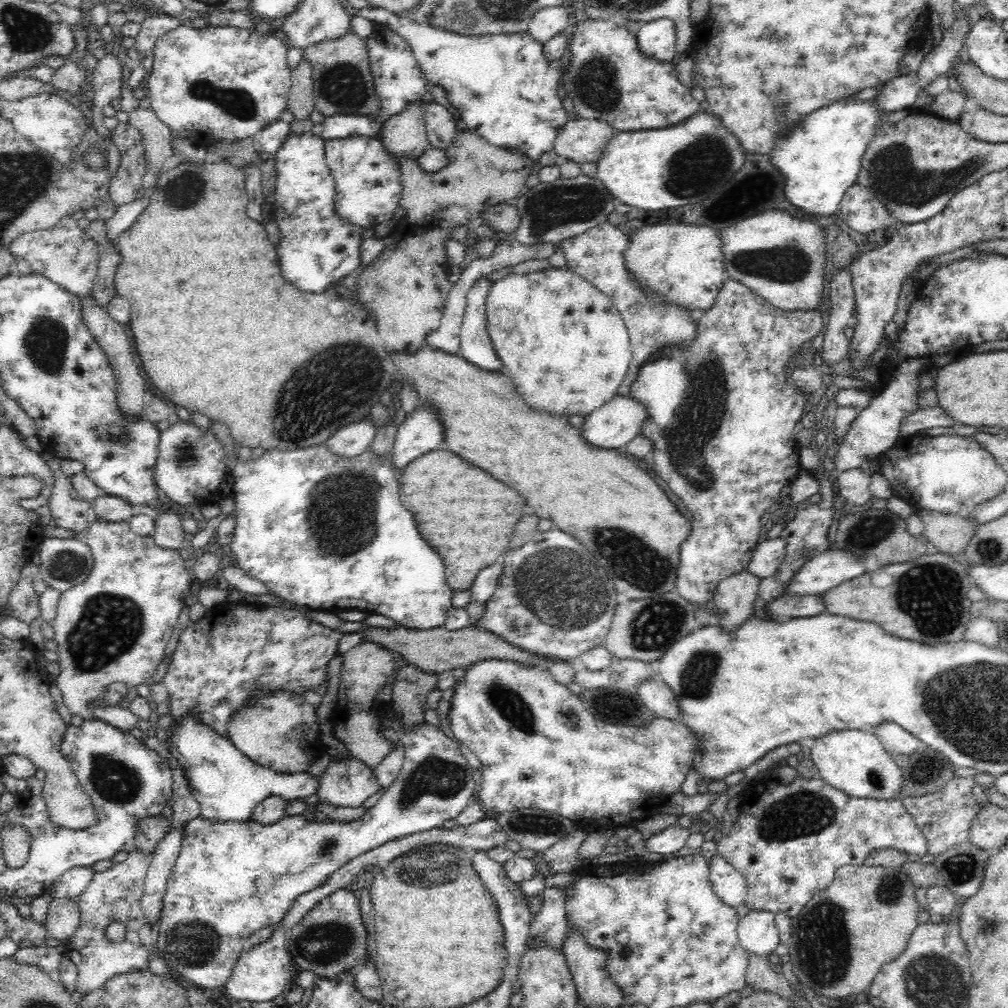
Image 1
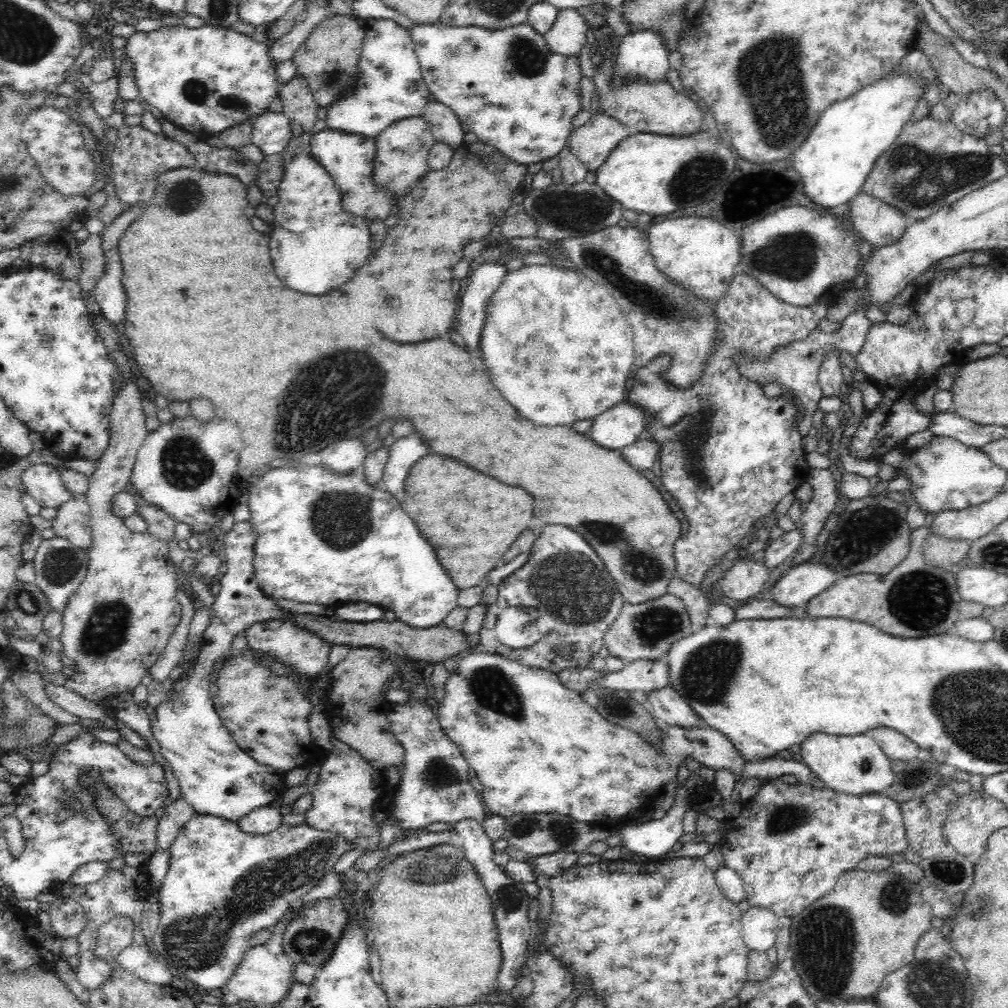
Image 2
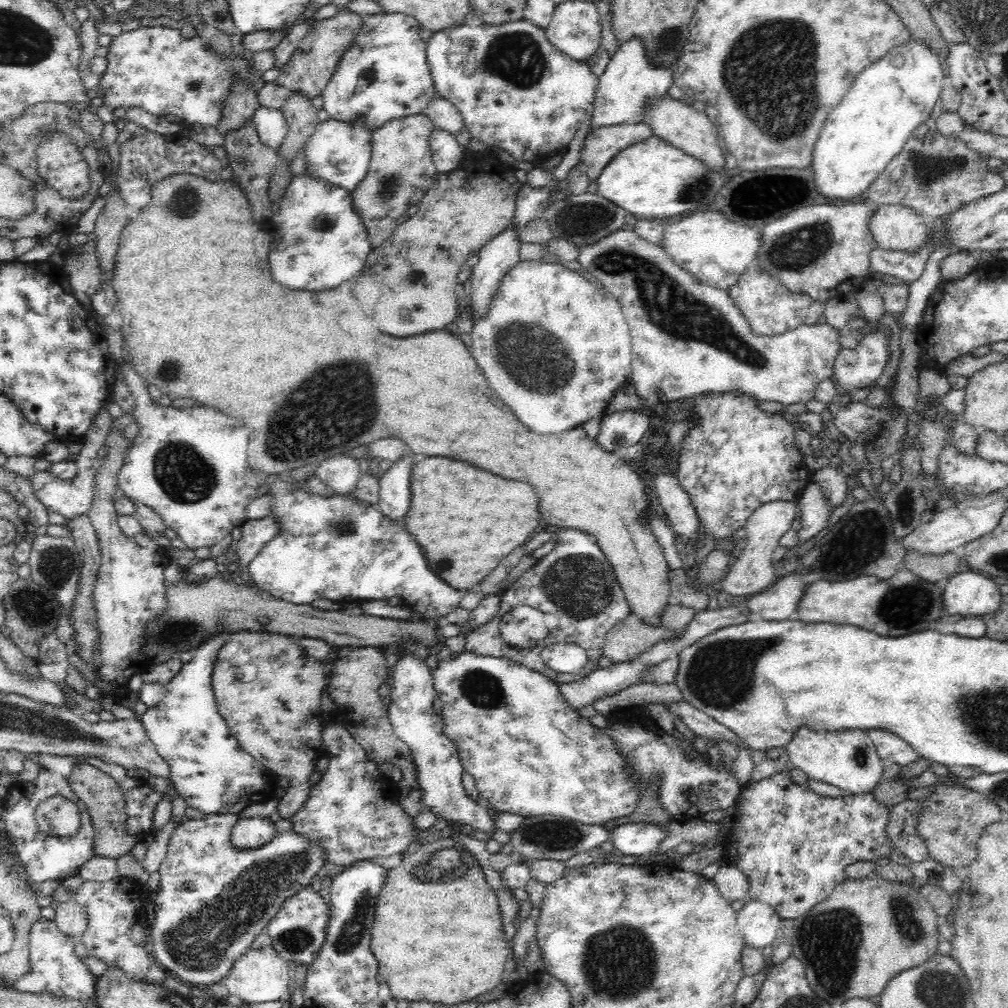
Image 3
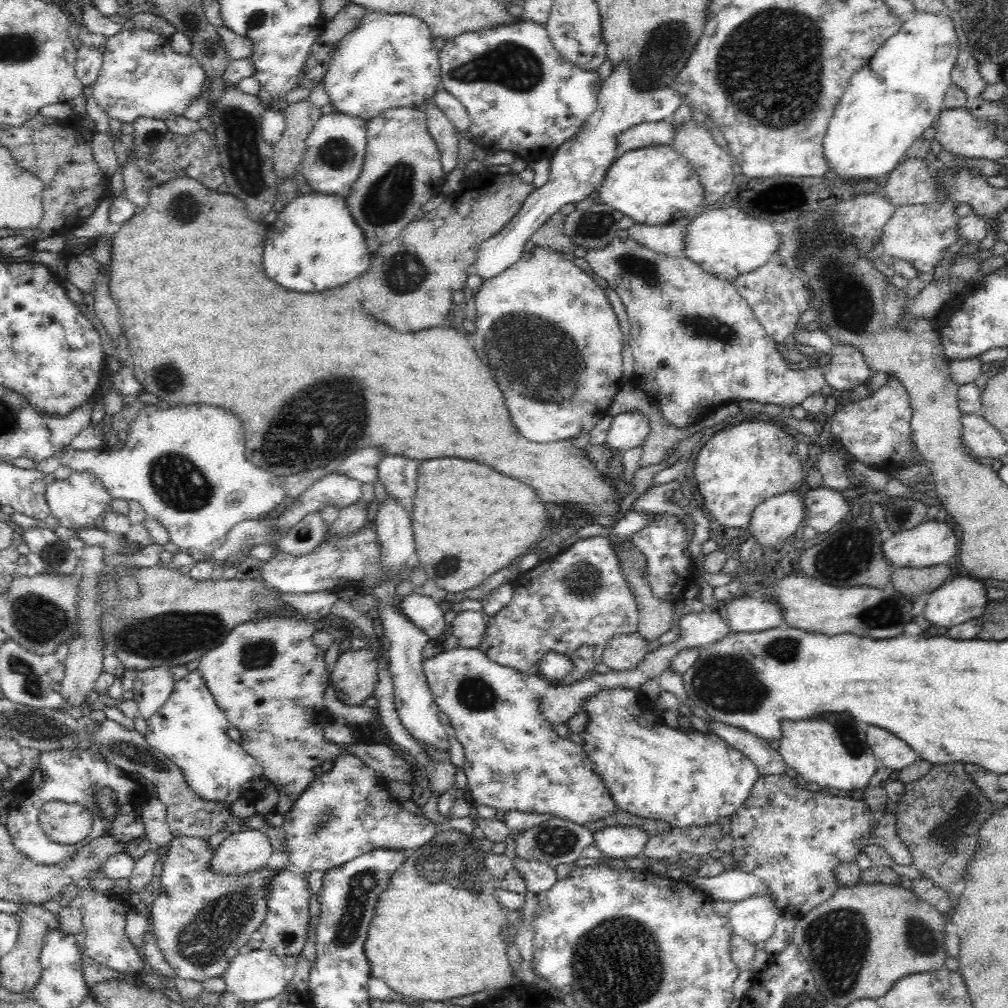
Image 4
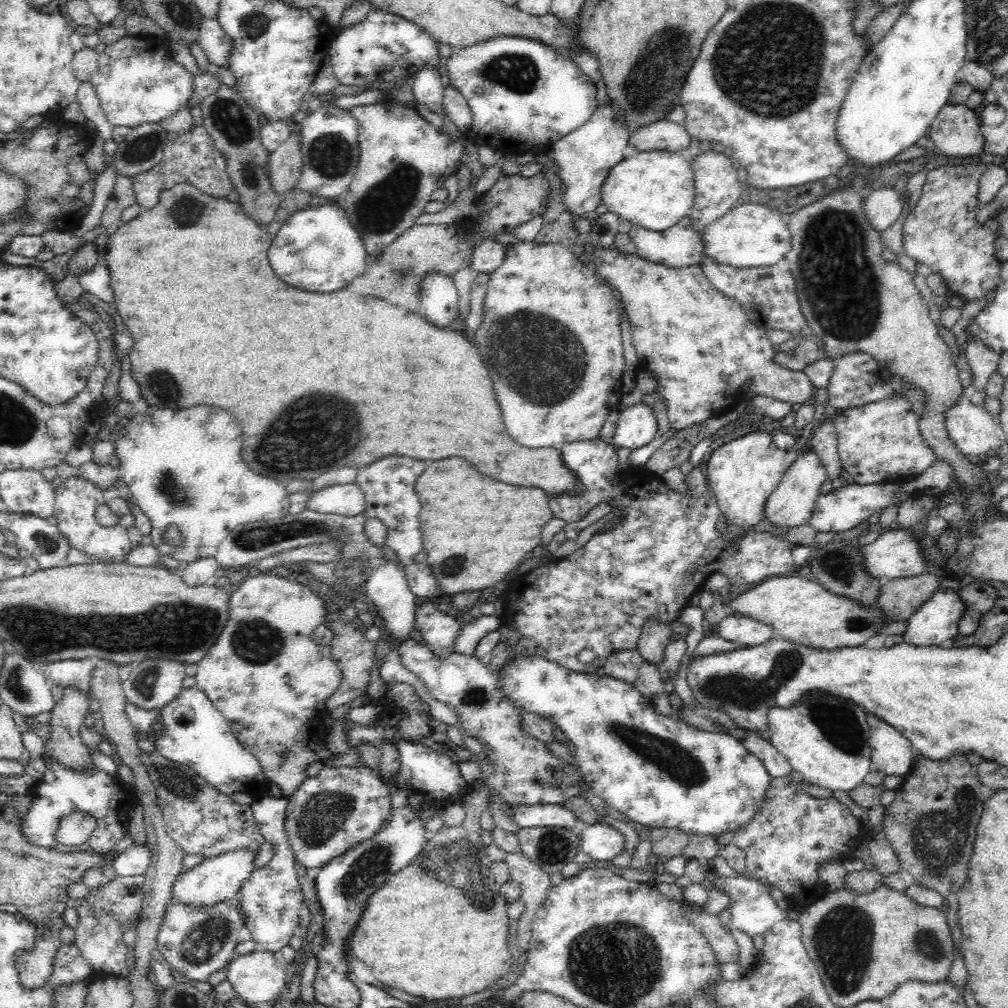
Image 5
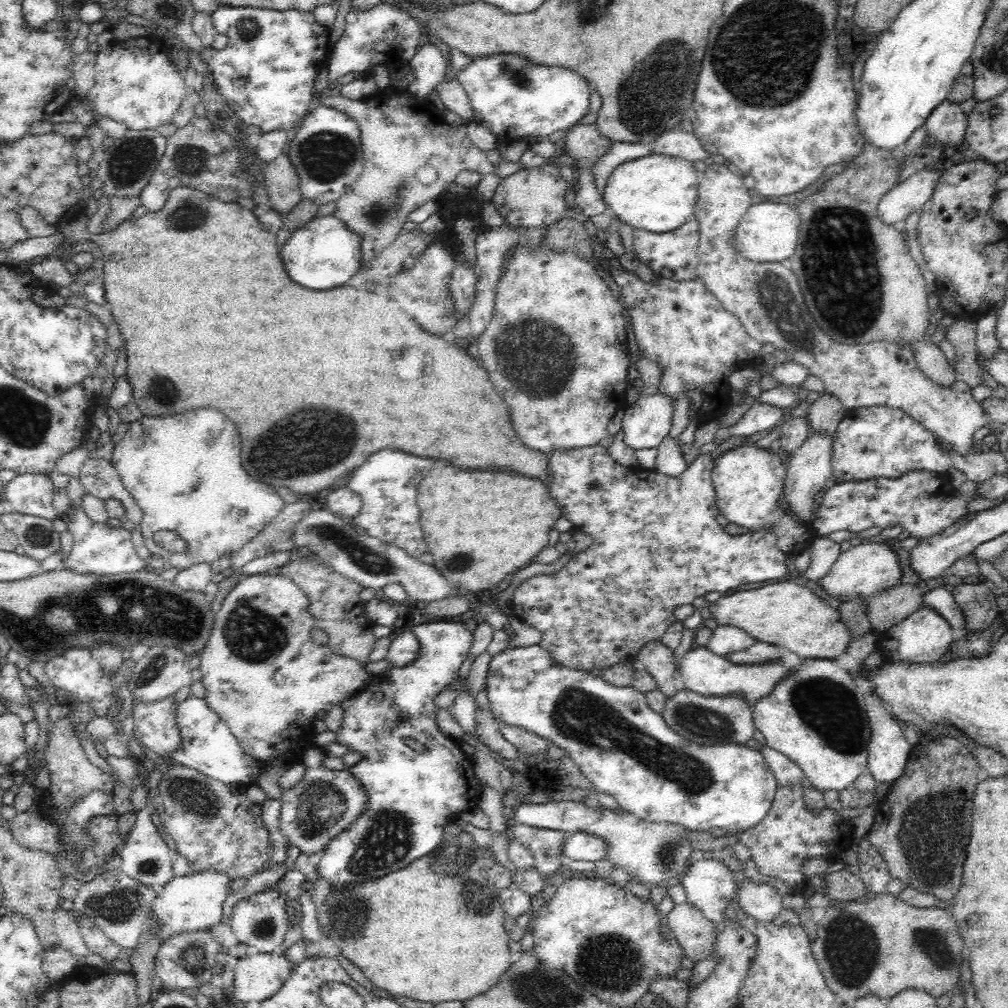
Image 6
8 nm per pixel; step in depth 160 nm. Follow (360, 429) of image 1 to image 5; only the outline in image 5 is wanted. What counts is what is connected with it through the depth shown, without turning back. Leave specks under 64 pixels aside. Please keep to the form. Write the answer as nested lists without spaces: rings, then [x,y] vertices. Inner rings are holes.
[[[355,483],[324,487],[313,495],[308,502],[308,509],[314,512],[346,517],[364,513],[364,493]]]

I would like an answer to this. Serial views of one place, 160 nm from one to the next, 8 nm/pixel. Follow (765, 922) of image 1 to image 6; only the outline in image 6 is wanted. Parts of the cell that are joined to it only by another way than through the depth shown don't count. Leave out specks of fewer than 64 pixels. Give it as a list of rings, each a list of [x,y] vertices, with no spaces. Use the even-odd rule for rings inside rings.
[[[745,879],[737,888],[735,898],[736,909],[742,909],[746,915],[754,917],[756,921],[774,921],[782,911],[782,896],[775,887],[767,883],[754,883]]]

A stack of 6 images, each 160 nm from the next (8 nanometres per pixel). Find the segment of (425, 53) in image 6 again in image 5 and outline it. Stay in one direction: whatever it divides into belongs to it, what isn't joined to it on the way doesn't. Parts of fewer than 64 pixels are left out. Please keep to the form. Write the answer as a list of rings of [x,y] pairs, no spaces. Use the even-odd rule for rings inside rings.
[[[424,64],[418,68],[418,72],[412,76],[412,93],[416,102],[428,106],[436,114],[444,114],[445,108],[442,106],[443,93],[445,90],[442,84],[439,69],[434,64]]]

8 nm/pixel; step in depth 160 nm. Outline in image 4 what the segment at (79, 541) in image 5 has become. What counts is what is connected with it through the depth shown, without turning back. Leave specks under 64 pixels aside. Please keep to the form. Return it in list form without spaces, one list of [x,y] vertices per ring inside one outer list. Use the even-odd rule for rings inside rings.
[[[73,472],[68,479],[56,479],[52,484],[48,484],[46,499],[51,515],[58,520],[58,526],[74,532],[92,528],[98,517],[110,509],[113,500],[102,487],[100,480],[88,472]]]

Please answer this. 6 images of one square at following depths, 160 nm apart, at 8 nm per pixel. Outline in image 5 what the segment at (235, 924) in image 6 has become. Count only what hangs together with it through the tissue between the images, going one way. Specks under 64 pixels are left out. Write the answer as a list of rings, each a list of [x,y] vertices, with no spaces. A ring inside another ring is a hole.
[[[265,793],[252,799],[251,805],[256,824],[259,825],[265,842],[270,844],[273,856],[266,866],[254,869],[242,882],[235,898],[244,916],[244,930],[250,934],[258,950],[278,955],[298,933],[298,909],[303,903],[302,890],[298,885],[301,871],[284,830],[287,797],[276,798]]]

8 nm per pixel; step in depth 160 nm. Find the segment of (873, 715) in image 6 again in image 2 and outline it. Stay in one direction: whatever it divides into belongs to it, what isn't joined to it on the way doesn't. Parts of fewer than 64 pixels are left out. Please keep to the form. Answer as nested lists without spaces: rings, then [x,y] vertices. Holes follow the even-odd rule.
[[[892,728],[870,729],[864,734],[872,737],[889,759],[906,762],[923,755],[916,743]]]

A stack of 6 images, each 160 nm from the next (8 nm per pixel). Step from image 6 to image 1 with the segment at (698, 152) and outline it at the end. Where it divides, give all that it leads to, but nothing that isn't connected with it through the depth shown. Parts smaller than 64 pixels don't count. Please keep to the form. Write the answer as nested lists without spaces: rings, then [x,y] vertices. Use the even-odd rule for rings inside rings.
[[[594,119],[568,121],[560,129],[553,151],[562,159],[580,165],[598,162],[616,130],[607,122]]]

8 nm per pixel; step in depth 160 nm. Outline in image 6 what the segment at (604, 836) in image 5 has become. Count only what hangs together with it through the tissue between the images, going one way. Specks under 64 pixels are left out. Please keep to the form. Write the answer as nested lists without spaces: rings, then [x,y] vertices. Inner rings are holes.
[[[583,832],[564,834],[562,844],[564,860],[597,862],[606,854],[606,841]]]

